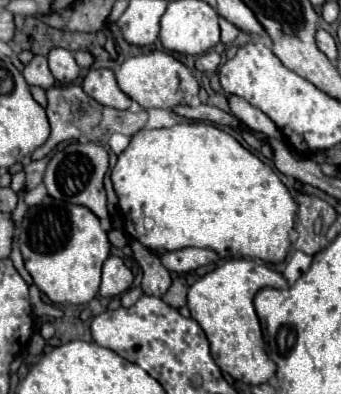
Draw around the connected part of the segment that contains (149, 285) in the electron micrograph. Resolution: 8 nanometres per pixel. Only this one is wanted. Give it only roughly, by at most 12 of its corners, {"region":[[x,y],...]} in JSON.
{"region":[[139,241],[129,243],[143,269],[145,295],[163,297],[171,275]]}

